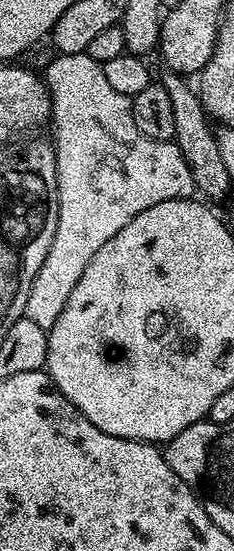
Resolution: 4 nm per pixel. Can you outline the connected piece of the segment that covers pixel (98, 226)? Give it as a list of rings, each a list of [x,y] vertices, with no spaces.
[[[83,51],[70,55],[57,53],[54,56],[43,70],[43,78],[53,105],[51,128],[53,127],[52,142],[57,152],[59,217],[51,249],[47,249],[47,258],[43,265],[39,265],[35,281],[31,281],[31,293],[27,293],[24,313],[24,318],[35,321],[35,325],[46,329],[59,321],[59,313],[63,313],[67,297],[71,297],[79,277],[83,277],[87,261],[91,261],[91,257],[95,257],[95,253],[99,253],[99,249],[103,249],[103,245],[107,245],[107,241],[111,241],[111,237],[115,237],[115,233],[119,233],[119,229],[123,229],[131,217],[139,217],[143,209],[151,209],[151,205],[159,205],[159,201],[192,199],[195,195],[191,170],[176,143],[155,141],[139,133],[139,125],[135,125],[133,116],[132,98],[117,92],[107,82],[99,61]]]

